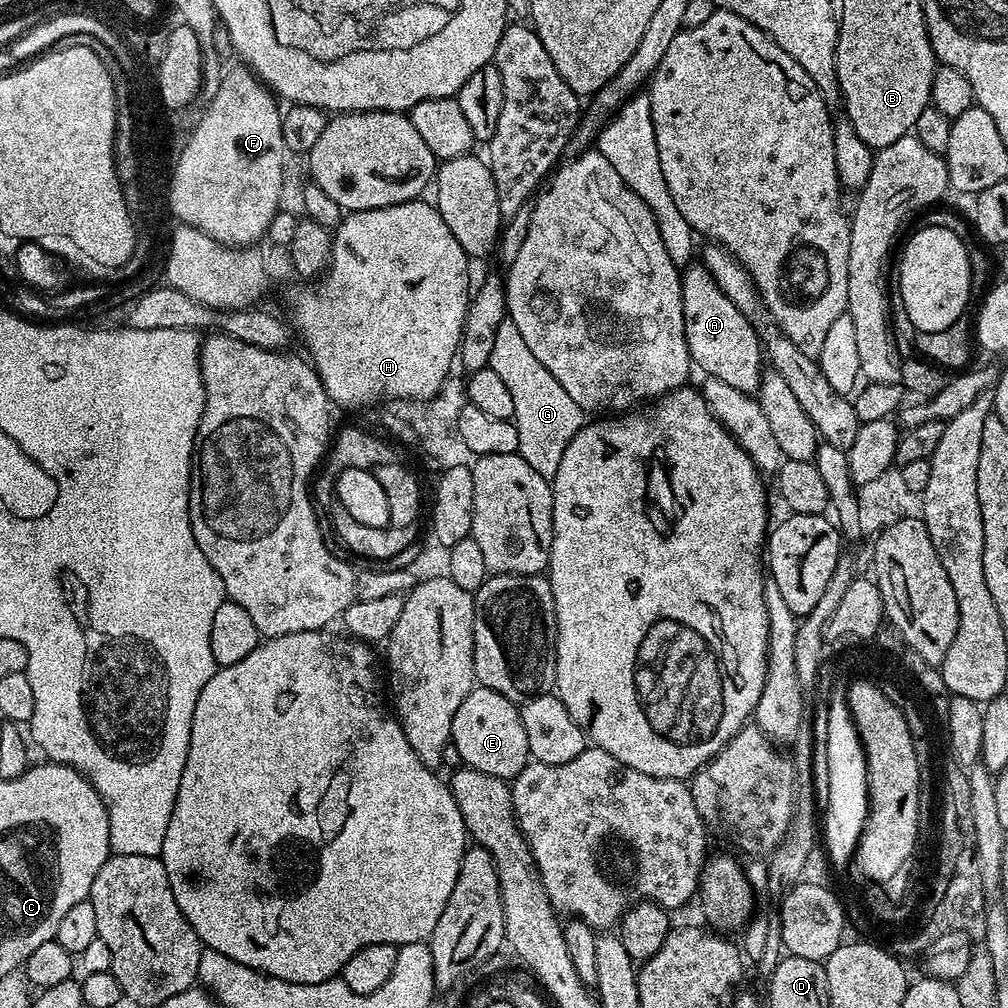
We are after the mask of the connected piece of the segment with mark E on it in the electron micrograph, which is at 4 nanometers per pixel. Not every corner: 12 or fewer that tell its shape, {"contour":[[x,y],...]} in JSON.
{"contour":[[473,687],[450,742],[467,767],[509,782],[530,763],[520,708]]}

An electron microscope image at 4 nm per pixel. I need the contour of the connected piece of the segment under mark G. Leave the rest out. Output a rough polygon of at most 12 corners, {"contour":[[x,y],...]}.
{"contour":[[498,326],[490,367],[514,398],[518,453],[550,478],[586,412]]}

